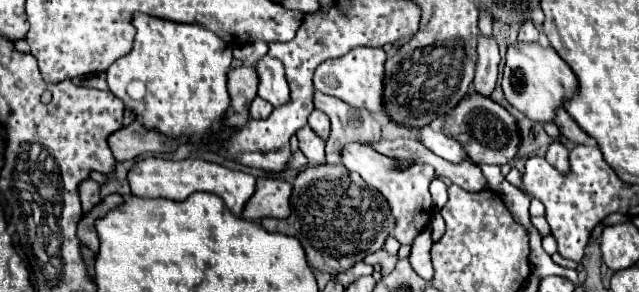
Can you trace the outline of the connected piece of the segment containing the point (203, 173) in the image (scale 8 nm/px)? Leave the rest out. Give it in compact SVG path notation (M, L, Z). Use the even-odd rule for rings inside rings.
M162 158L140 160L128 172L128 182L130 182L132 194L140 196L140 198L168 198L168 200L182 202L192 192L212 192L226 202L228 210L234 216L242 214L246 202L252 198L252 194L256 190L256 178L252 174L242 172L242 170L230 170L226 166L212 164L212 162L198 160L198 158L186 158L186 160L178 160L178 162L162 160Z

